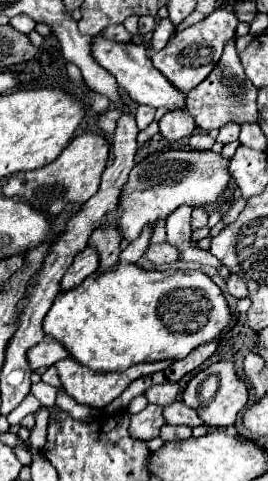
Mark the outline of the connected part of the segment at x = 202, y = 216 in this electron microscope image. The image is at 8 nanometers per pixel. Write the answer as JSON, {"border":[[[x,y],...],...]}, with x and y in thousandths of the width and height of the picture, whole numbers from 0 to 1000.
{"border":[[[728,430],[713,443],[713,472],[720,476],[750,476],[772,468],[772,439],[750,430]]]}

